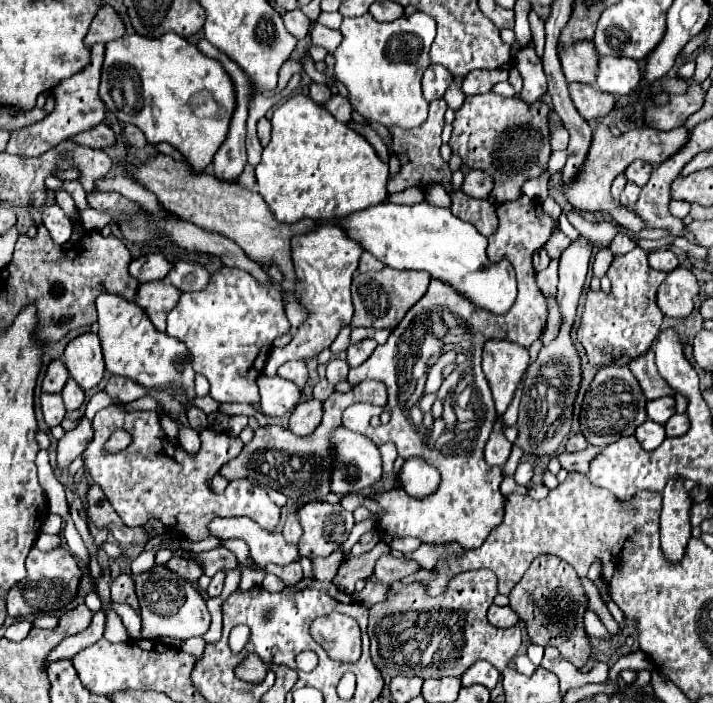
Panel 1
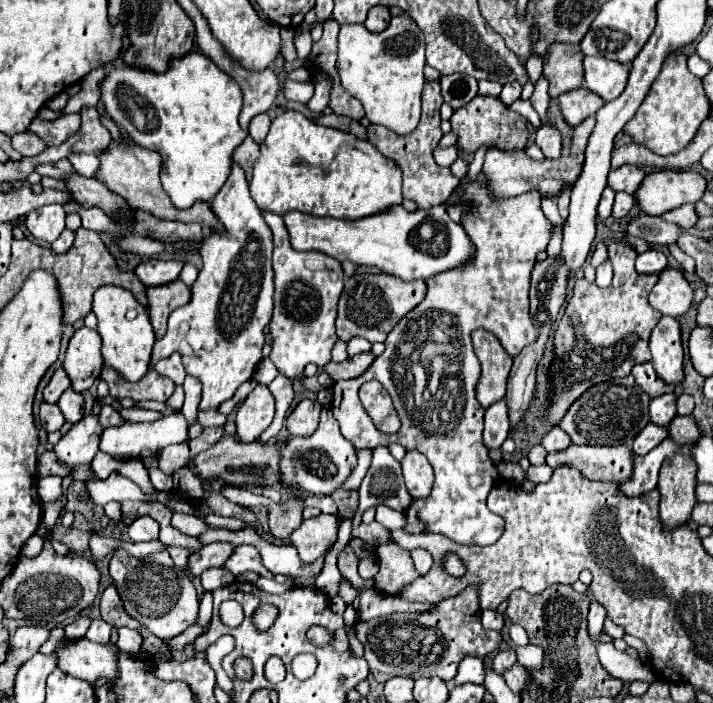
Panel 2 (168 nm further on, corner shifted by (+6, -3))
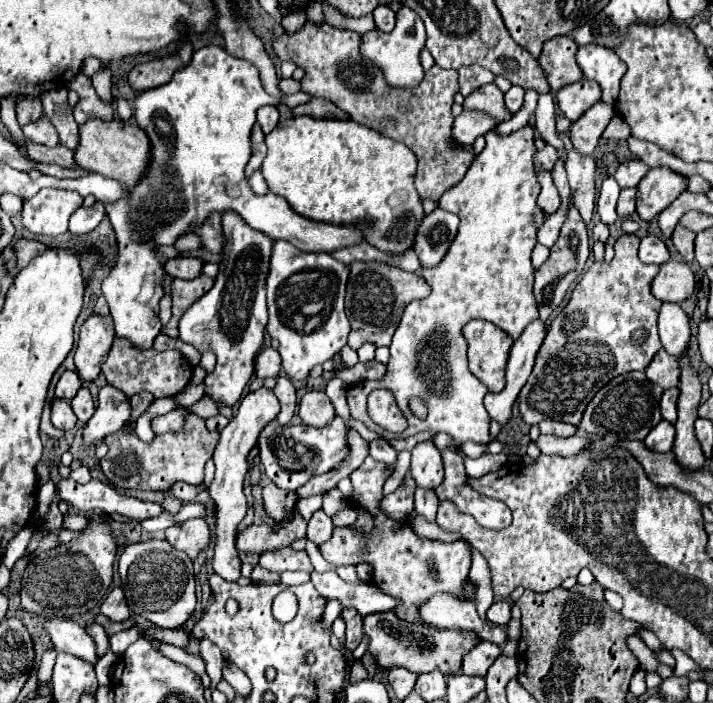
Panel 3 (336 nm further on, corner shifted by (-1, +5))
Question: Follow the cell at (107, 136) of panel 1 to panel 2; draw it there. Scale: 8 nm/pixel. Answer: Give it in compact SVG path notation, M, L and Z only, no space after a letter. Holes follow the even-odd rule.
M67 114L67 116L61 116L57 120L51 120L51 122L35 116L27 130L37 134L41 140L45 140L47 146L57 146L57 144L65 142L73 132L77 132L79 126L81 126L79 114Z

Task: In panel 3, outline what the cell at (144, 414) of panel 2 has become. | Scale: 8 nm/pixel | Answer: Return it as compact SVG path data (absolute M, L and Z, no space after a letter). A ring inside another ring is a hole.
M104 386L98 394L98 406L94 416L86 422L82 430L84 446L100 444L108 434L114 434L122 424L130 420L130 400L124 392L112 386Z

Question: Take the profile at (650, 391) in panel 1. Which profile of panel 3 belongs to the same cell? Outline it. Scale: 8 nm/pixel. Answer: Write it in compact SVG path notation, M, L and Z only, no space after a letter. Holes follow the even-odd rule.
M664 348L652 358L652 362L646 368L646 378L658 386L666 388L674 388L680 384L680 364L678 360L672 360L672 356L668 356L668 352L664 352Z

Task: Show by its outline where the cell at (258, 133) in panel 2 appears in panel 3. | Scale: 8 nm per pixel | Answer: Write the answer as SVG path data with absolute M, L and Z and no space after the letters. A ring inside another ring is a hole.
M264 106L258 110L258 124L262 126L264 134L272 132L272 128L278 124L278 108L276 106Z

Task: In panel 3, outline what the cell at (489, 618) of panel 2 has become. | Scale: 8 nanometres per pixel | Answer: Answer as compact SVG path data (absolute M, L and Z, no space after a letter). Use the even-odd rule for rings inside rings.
M496 600L496 602L490 606L490 610L486 612L486 616L488 616L488 620L492 620L494 624L504 626L504 624L510 622L510 604L508 604L506 600Z

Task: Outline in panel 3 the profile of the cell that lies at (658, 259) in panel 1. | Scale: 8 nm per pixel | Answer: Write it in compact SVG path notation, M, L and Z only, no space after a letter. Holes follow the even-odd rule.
M646 236L640 240L640 260L644 264L664 264L670 260L666 244L656 236Z

